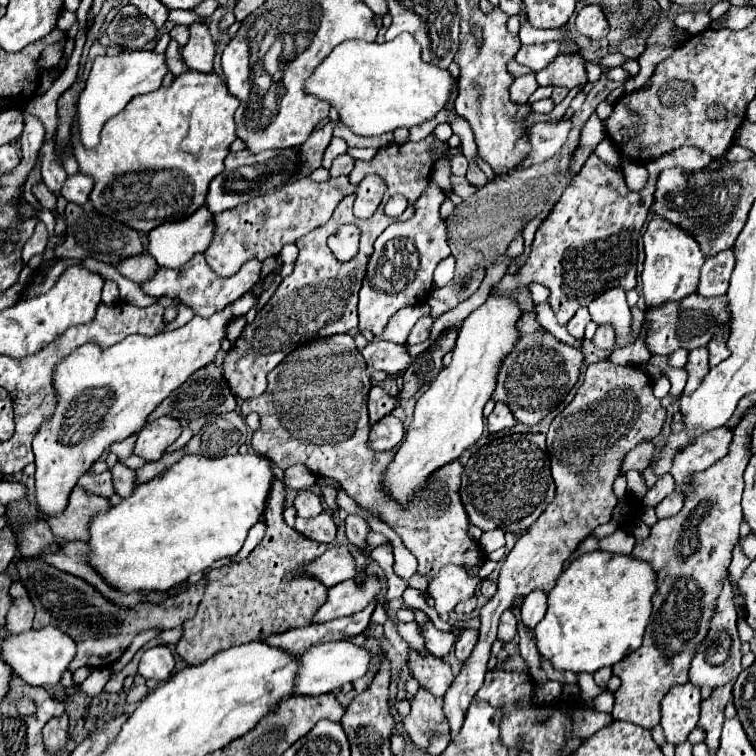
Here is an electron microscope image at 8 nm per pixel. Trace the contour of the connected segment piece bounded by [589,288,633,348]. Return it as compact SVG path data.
M611 288L609 292L601 294L597 300L589 304L589 314L595 324L611 324L615 330L617 346L625 348L633 342L631 330L631 310L625 302L623 288Z

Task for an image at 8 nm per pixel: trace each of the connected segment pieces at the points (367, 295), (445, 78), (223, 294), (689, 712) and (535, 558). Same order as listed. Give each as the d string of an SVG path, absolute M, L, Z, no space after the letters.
M429 182L421 198L415 202L413 218L407 222L393 222L375 240L375 252L371 254L367 276L359 290L359 330L369 330L375 336L381 336L397 310L429 300L433 292L433 270L451 254L447 226L439 214L443 202L443 190L435 182Z
M399 34L393 42L383 44L363 40L341 42L307 80L307 92L315 94L321 100L329 100L329 104L339 110L341 122L345 122L359 136L381 136L397 128L419 126L435 118L439 110L445 110L455 88L457 80L449 74L449 70L435 68L433 64L423 62L419 56L419 44L413 40L413 36L407 34Z
M199 254L199 256L193 256L187 264L183 264L183 268L159 268L159 272L155 272L155 276L147 280L147 284L139 284L139 286L147 296L153 296L153 298L155 296L171 296L171 298L179 296L183 304L195 310L195 314L209 318L215 312L223 310L233 300L241 298L245 292L249 292L253 284L259 282L259 272L261 272L261 262L249 260L235 276L221 278L209 268L209 264L205 262L205 256Z
M691 682L675 686L667 692L661 702L661 726L669 744L677 746L687 740L699 720L699 702L699 688Z
M599 360L591 364L585 372L585 382L579 386L573 402L551 422L547 432L547 450L551 454L551 474L557 484L555 500L547 506L547 510L539 516L539 520L519 538L515 548L507 554L501 564L499 580L497 580L497 594L481 608L481 628L479 628L479 642L475 644L469 660L463 664L463 670L453 680L451 688L447 690L447 698L443 698L443 712L451 726L451 740L459 734L463 726L463 716L467 716L467 708L475 696L475 692L483 686L485 666L489 660L489 650L493 640L497 638L497 622L499 616L515 604L519 596L527 596L533 590L551 592L555 580L563 572L563 562L571 556L577 544L587 538L599 524L611 520L611 510L617 504L617 496L613 494L613 482L621 472L621 464L629 450L639 446L641 442L651 442L663 430L667 418L667 410L661 406L661 400L653 396L653 382L637 364L613 364L611 360Z

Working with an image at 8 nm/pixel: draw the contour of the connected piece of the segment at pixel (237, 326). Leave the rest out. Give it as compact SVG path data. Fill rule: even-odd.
M243 316L243 318L233 320L233 322L229 324L229 328L227 328L227 340L231 340L231 344L235 344L235 342L237 342L237 338L241 336L243 328L245 328L245 316Z

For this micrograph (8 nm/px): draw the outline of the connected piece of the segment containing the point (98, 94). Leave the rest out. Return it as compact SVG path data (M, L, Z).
M125 50L117 56L97 56L87 76L85 90L81 92L77 102L77 128L81 144L85 148L97 148L103 124L117 112L121 112L131 98L157 90L165 74L167 74L165 56L155 54L151 50L137 50L137 52Z

